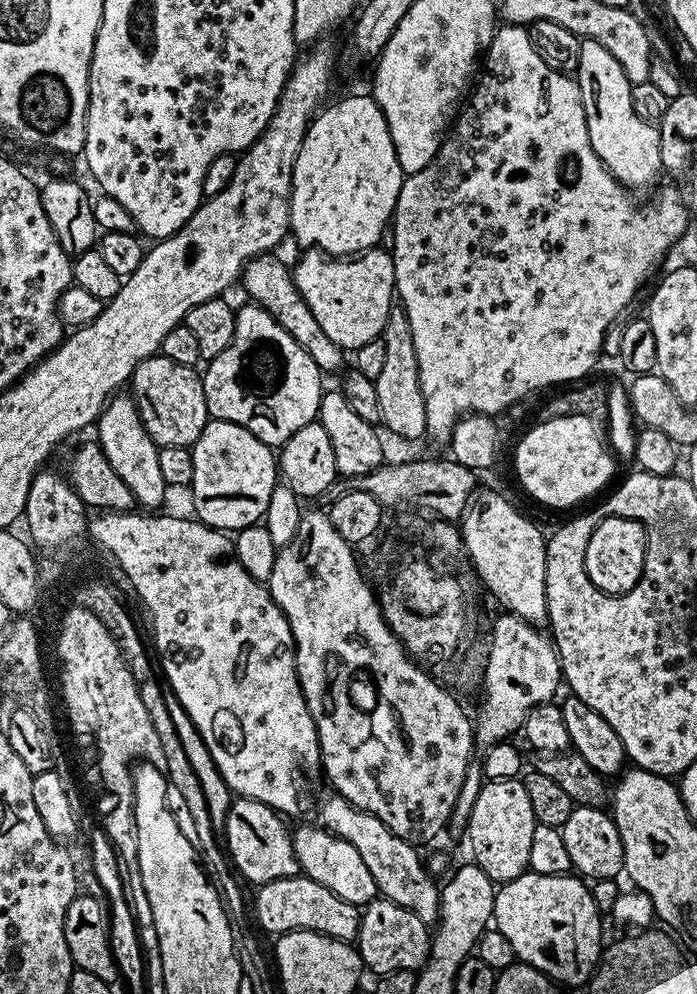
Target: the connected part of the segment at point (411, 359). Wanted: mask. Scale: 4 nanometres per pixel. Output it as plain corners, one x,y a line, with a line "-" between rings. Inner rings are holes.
393,307
386,318
382,339
386,346
386,359
375,383
383,427
403,438
419,441
428,431
426,406
418,374
418,354
414,354
414,334
410,334
410,322
403,307

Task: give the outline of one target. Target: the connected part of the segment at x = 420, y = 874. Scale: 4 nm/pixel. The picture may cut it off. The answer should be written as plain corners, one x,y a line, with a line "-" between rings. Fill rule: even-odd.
329,794
320,804
319,823
327,828
333,836
340,836
362,857
370,875
374,877
376,891
383,899
394,902
410,914
418,914
422,922
435,925
440,918
441,885
435,884
433,873
426,867
425,861
413,845
408,844
398,834
394,834
374,814
366,814
366,810
358,810
349,800
335,794

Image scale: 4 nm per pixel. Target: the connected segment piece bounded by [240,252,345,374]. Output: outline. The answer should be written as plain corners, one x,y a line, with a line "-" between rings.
264,253
249,260
241,273
240,284
244,286
248,298
266,309
278,324
283,326
283,329
310,354
321,373
328,374
341,368
345,356
343,349
326,337
326,332
315,321
314,314
311,313
305,299
298,293
289,265
286,266
275,253

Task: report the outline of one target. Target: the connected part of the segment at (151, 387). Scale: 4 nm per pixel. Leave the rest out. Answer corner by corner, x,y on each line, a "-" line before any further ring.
161,354
146,358
132,372
130,395
138,406
142,426
146,426
146,434
150,434
152,441
160,448
191,448
208,425
210,417
204,382
201,373
190,365
174,362

